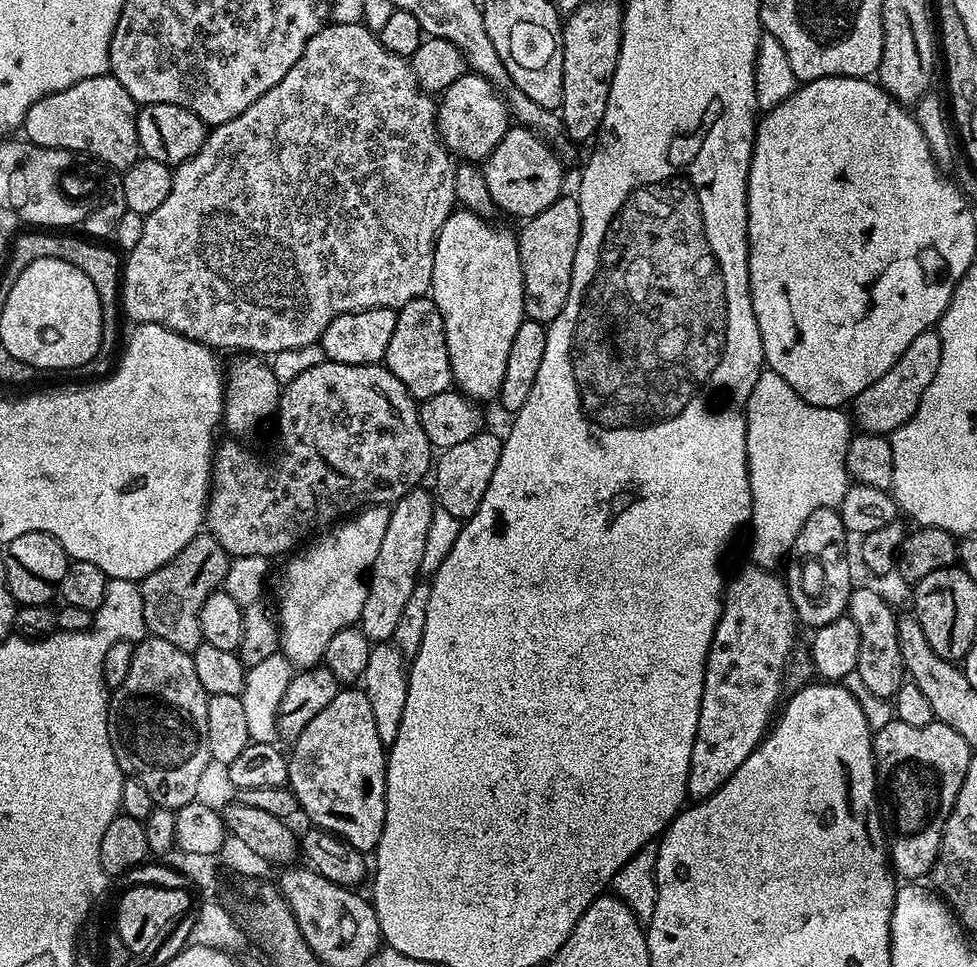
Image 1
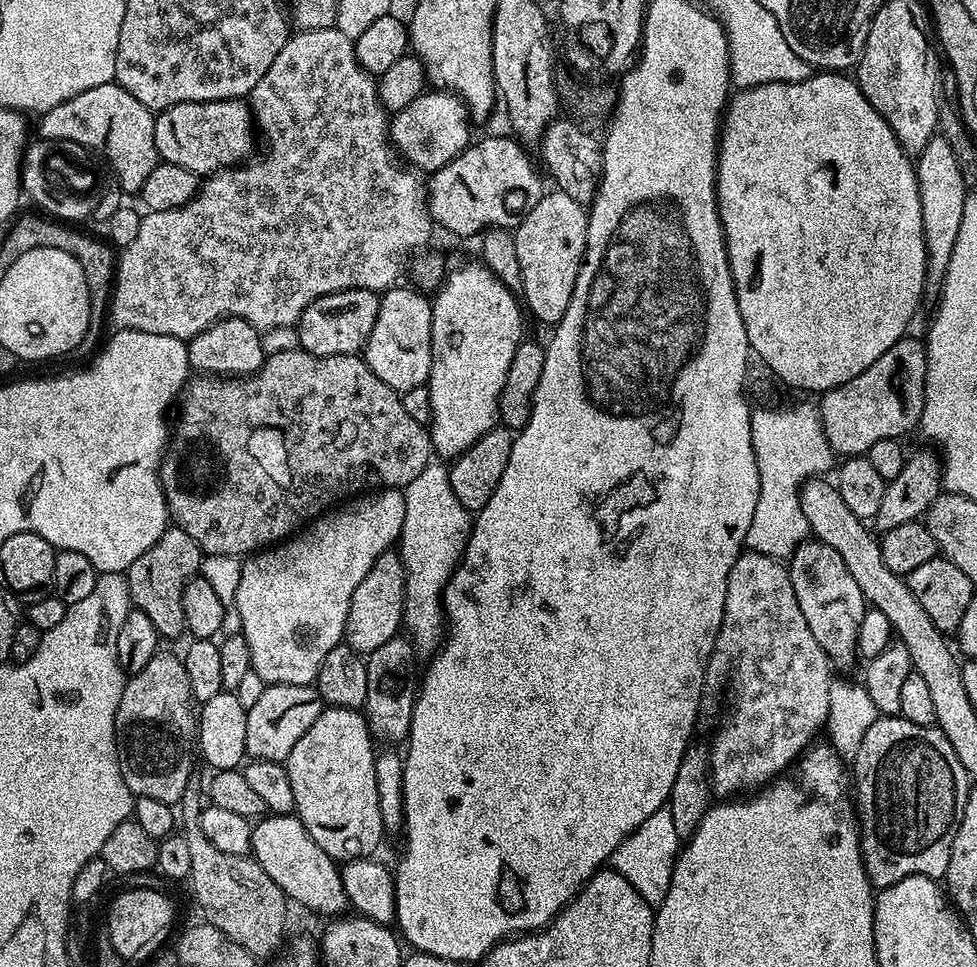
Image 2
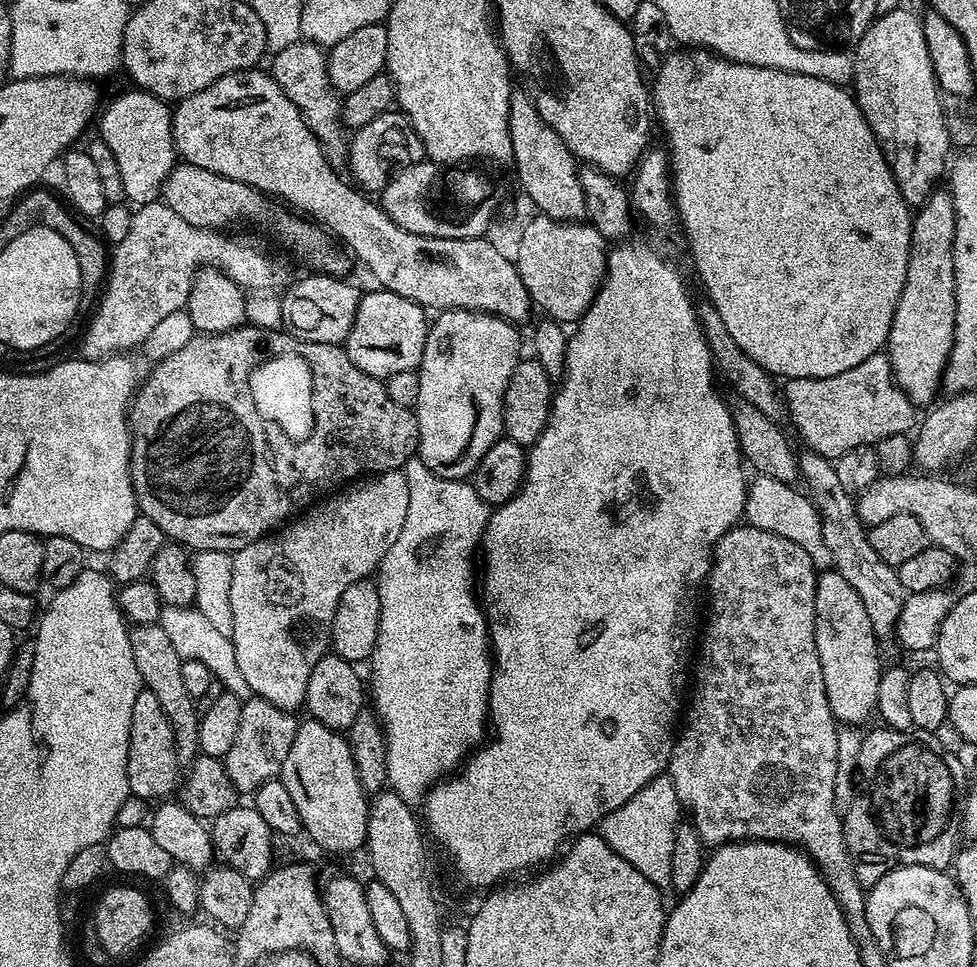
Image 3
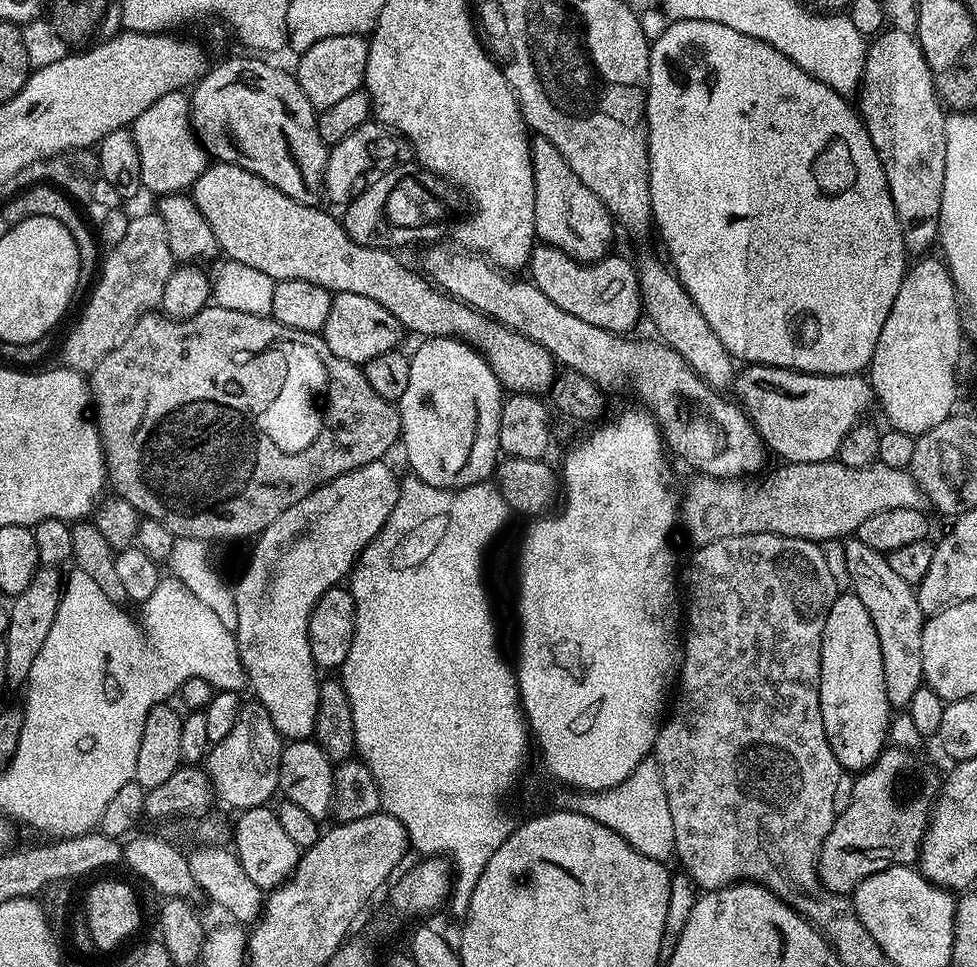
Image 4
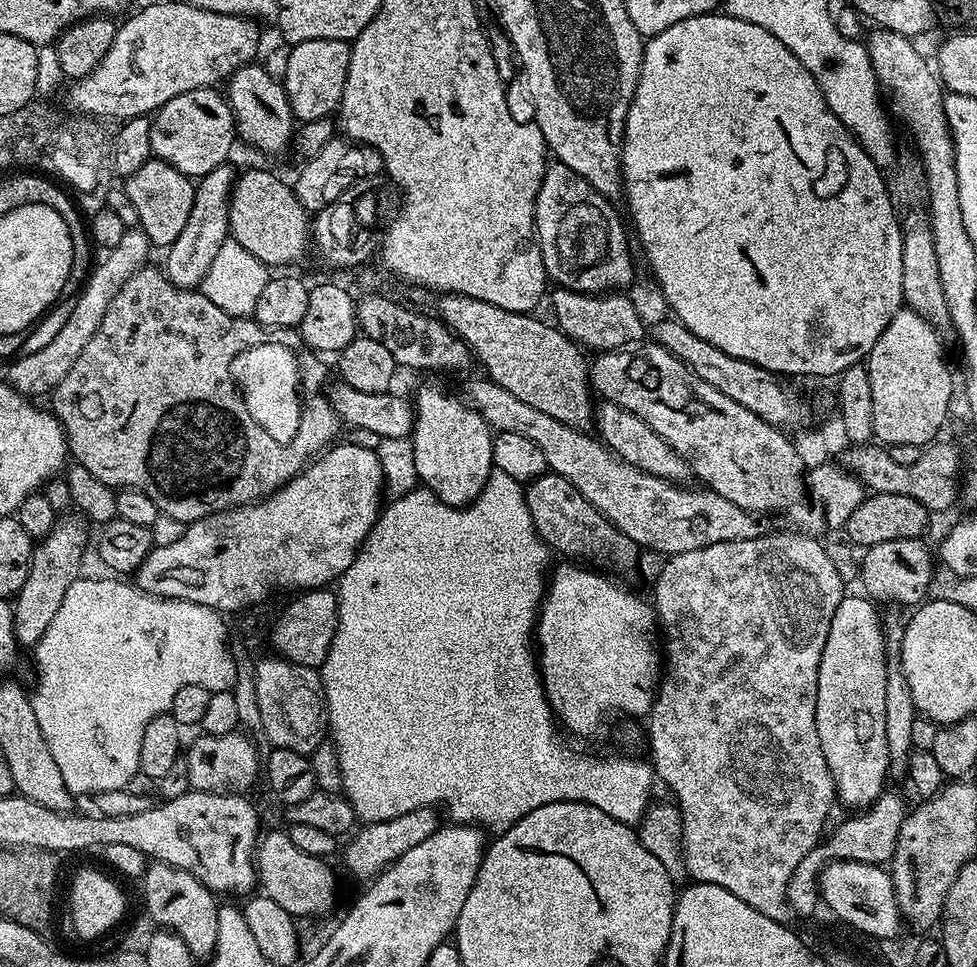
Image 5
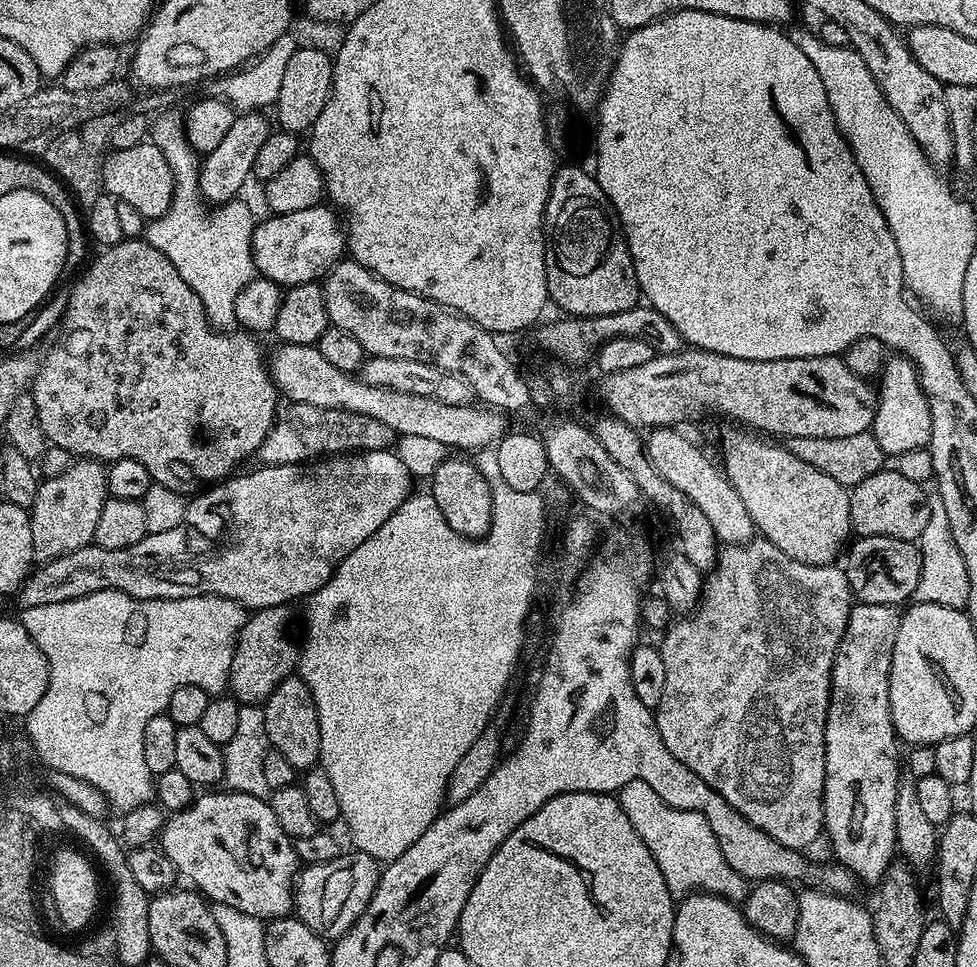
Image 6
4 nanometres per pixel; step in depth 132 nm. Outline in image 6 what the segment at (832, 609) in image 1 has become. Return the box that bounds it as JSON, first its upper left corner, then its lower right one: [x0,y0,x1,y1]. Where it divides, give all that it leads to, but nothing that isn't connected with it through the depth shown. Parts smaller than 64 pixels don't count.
[822,603,902,885]

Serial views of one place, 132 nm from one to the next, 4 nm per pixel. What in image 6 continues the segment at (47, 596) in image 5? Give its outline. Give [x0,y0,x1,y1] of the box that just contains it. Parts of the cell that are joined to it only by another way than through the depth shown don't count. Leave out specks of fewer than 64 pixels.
[30,458,108,561]

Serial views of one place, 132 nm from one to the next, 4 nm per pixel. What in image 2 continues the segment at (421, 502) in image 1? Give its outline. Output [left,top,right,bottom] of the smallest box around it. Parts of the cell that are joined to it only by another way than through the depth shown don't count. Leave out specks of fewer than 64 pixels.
[343,550,405,654]

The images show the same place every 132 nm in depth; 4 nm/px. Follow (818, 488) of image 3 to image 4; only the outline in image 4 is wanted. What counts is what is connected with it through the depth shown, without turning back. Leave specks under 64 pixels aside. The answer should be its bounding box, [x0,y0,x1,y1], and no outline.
[843,538,926,709]

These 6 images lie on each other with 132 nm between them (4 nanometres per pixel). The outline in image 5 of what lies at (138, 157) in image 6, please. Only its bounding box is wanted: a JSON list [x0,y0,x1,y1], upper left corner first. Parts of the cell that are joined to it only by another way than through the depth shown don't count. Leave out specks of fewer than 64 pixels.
[122,158,196,250]

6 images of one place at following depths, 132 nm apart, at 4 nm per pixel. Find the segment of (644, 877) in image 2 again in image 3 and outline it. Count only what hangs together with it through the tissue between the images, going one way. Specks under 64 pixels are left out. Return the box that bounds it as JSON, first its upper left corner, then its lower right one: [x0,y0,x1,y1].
[598,774,682,890]

